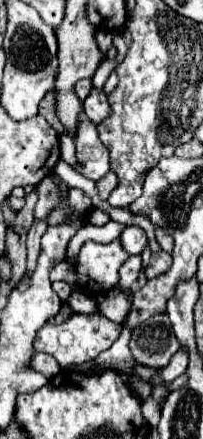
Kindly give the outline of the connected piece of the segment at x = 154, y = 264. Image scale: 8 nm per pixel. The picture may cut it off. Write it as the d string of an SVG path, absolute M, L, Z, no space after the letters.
M166 252L152 254L152 258L150 258L150 264L146 266L144 274L146 274L146 278L148 278L148 280L152 280L152 278L156 278L156 276L160 276L160 274L168 272L170 264L172 264L172 258L170 258L170 254L166 254Z

